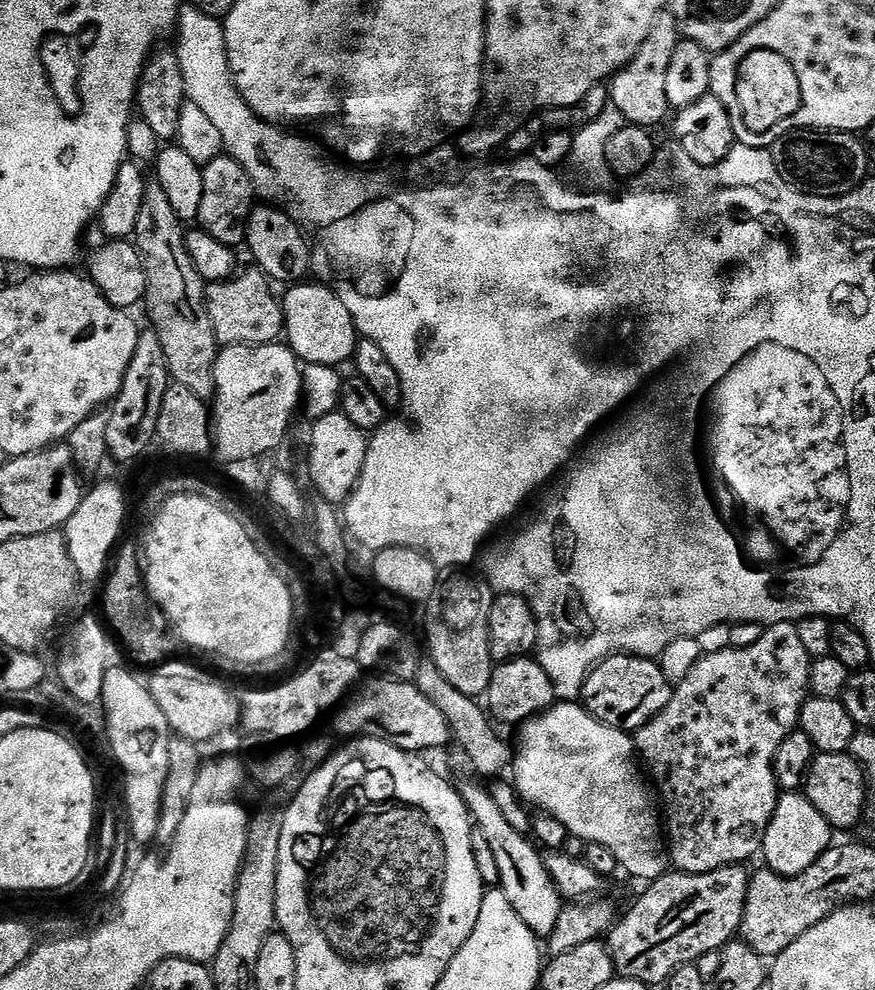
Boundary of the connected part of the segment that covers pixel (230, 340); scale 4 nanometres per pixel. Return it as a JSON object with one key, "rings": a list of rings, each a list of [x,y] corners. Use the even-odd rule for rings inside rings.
{"rings":[[[249,266],[245,272],[237,271],[231,278],[209,283],[205,287],[206,314],[210,314],[210,326],[214,326],[217,345],[274,344],[285,335],[284,306],[278,296],[272,293],[272,288],[274,288],[273,281],[268,279],[262,269],[255,266]]]}

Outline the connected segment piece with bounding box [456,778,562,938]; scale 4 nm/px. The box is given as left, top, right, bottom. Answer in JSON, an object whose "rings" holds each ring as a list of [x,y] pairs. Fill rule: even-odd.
{"rings":[[[471,779],[459,781],[456,784],[456,793],[462,798],[474,827],[482,830],[490,851],[494,853],[500,875],[498,886],[506,894],[510,906],[514,906],[518,918],[522,918],[522,922],[530,926],[536,937],[546,938],[554,930],[554,926],[558,926],[562,897],[546,870],[541,849],[525,833],[514,830],[514,826],[506,822],[502,810],[498,810],[491,791],[487,787],[483,788],[479,779]]]}

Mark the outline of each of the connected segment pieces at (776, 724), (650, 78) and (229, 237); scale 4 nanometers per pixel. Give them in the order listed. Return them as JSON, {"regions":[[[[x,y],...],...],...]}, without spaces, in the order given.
{"regions":[[[[769,623],[765,627],[762,638],[752,646],[746,646],[744,649],[731,647],[718,654],[701,655],[698,666],[694,666],[694,670],[690,670],[690,674],[686,674],[686,678],[682,678],[682,682],[673,687],[670,702],[666,702],[666,706],[654,719],[646,722],[646,726],[636,729],[634,733],[634,743],[639,759],[662,801],[662,812],[666,817],[666,847],[671,867],[675,871],[706,874],[719,868],[740,866],[748,862],[744,860],[750,859],[755,852],[757,855],[764,847],[766,830],[774,818],[776,803],[780,801],[782,795],[774,778],[774,758],[782,742],[786,742],[786,738],[790,738],[790,734],[799,729],[802,706],[810,699],[810,670],[813,662],[812,656],[806,654],[806,646],[802,646],[802,641],[798,638],[796,624],[779,623]]],[[[665,10],[660,12],[658,18],[654,18],[654,23],[650,25],[650,34],[646,34],[646,42],[642,42],[642,46],[638,46],[634,58],[630,58],[630,62],[625,68],[621,68],[612,77],[610,81],[611,107],[616,108],[618,114],[622,114],[622,118],[629,125],[652,130],[655,129],[655,124],[660,124],[664,119],[666,119],[665,121],[669,119],[670,105],[666,98],[666,73],[670,70],[670,62],[674,59],[674,50],[678,50],[681,39],[680,27],[672,11]]],[[[227,154],[203,165],[203,170],[202,206],[198,206],[198,218],[195,221],[199,231],[210,234],[210,238],[229,246],[243,245],[248,239],[248,219],[258,200],[250,174],[246,174],[236,159]]]]}

